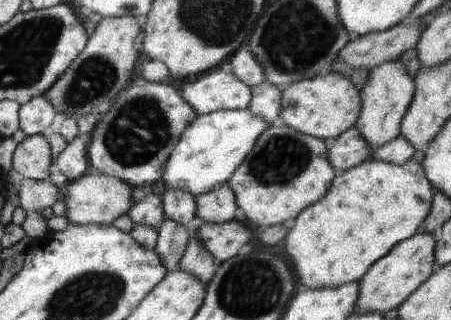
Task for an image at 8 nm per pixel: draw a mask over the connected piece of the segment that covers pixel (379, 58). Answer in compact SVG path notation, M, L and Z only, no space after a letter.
M419 19L404 21L399 25L388 28L385 32L367 33L357 40L349 41L337 55L336 66L332 65L332 71L350 74L352 68L368 68L373 69L388 61L394 61L402 56L402 54L410 49L416 48L416 44L420 41L422 32L426 30L426 22L420 22Z

